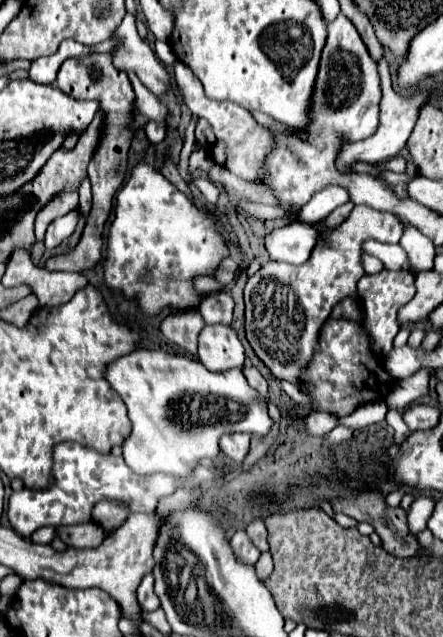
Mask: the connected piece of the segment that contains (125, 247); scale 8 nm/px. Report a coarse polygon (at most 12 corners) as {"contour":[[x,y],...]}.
{"contour":[[139,160],[117,192],[107,286],[149,316],[197,308],[229,250]]}

